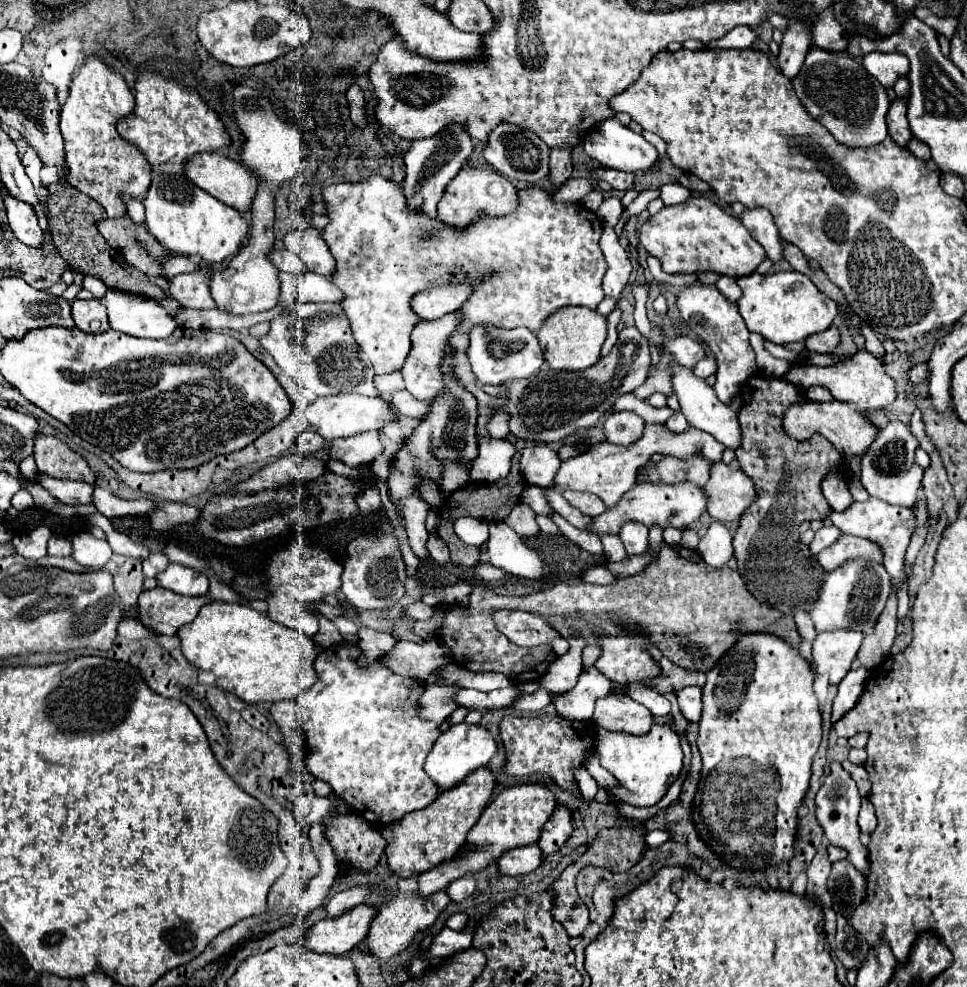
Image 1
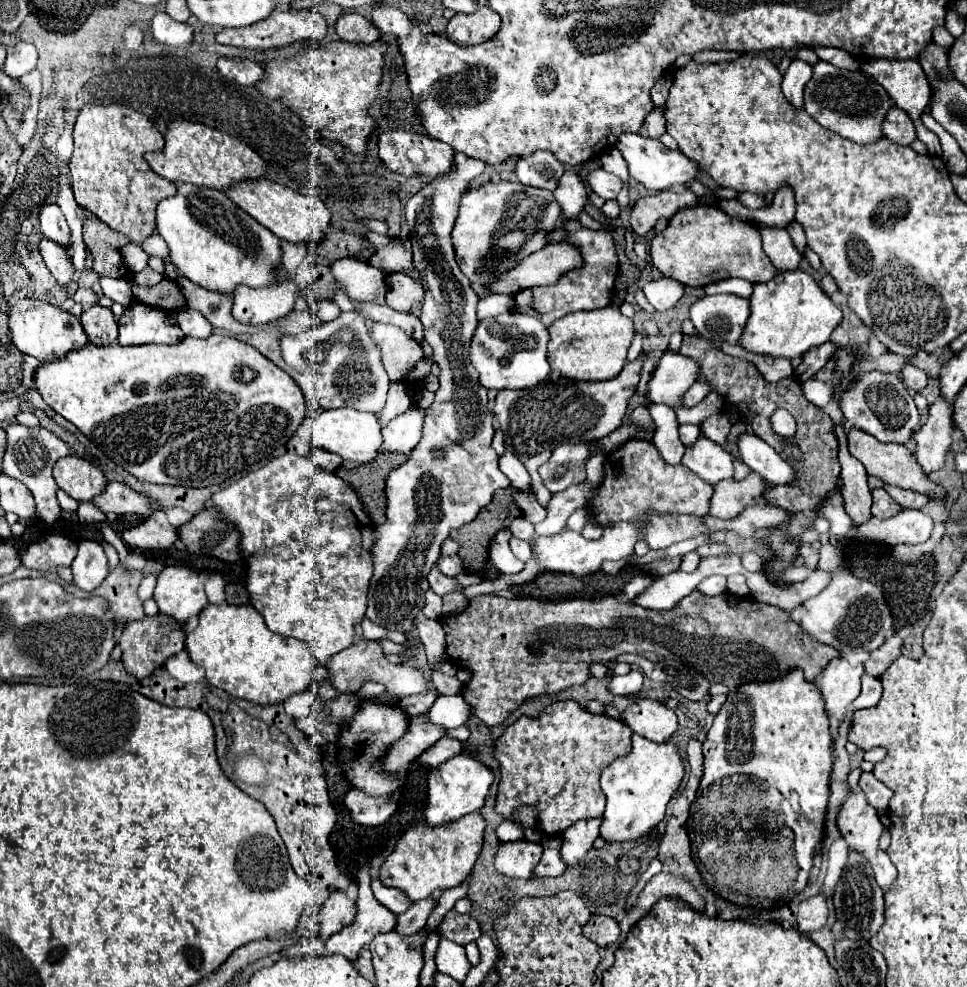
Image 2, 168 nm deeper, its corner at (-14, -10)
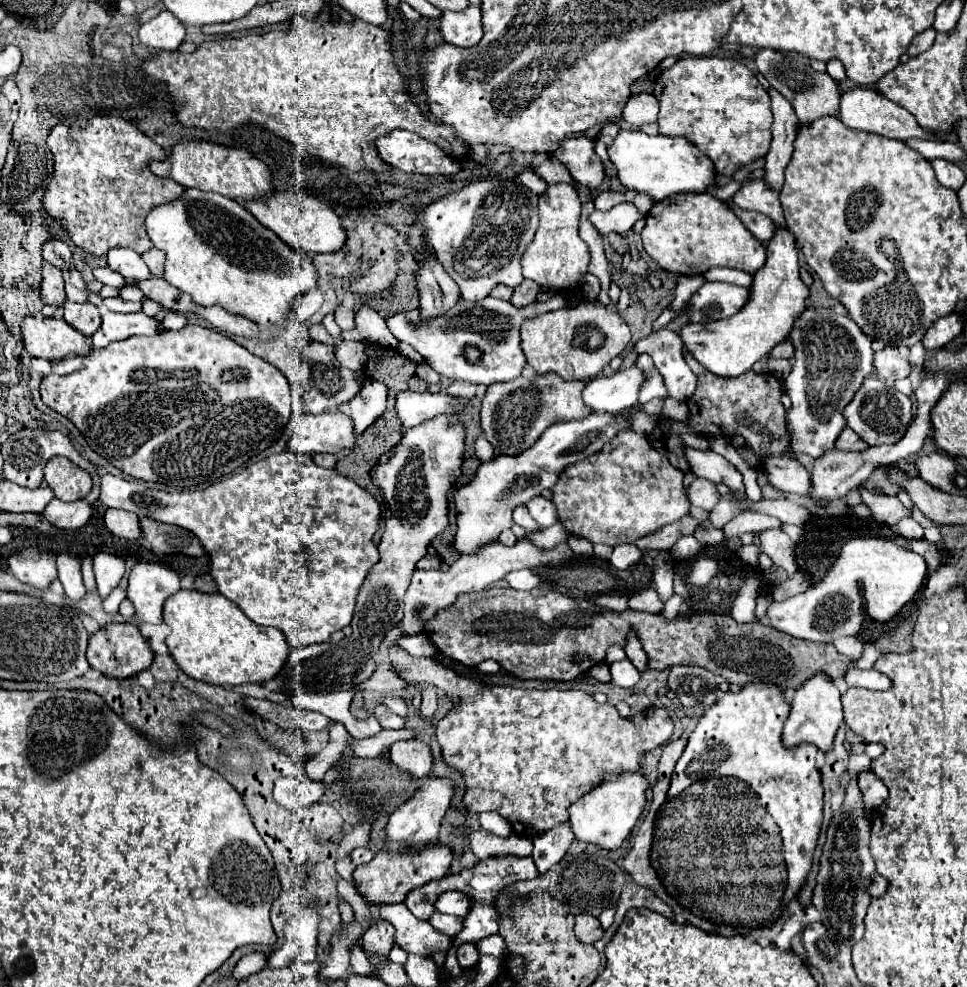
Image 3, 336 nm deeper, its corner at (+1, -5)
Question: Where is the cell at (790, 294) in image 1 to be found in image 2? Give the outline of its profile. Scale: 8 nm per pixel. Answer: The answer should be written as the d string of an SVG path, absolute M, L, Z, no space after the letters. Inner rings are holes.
M802 270L780 272L770 282L754 284L754 292L750 296L750 318L740 338L740 346L754 354L768 354L774 358L796 358L806 354L810 348L828 342L830 334L840 322L842 322L842 310L834 306L834 302L824 294L824 290L816 284L816 280L810 274Z

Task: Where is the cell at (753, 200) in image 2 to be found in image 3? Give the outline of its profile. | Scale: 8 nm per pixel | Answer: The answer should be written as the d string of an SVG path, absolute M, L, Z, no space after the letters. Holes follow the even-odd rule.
M755 179L755 181L747 181L735 195L733 201L741 207L741 209L753 209L753 211L761 211L765 215L769 215L773 219L775 225L785 227L785 219L781 213L781 203L779 203L779 193L771 187L767 187L765 179Z

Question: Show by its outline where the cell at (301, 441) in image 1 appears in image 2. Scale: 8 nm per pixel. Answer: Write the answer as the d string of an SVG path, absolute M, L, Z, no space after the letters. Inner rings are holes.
M312 448L310 458L316 460L316 462L318 462L324 470L328 470L328 472L334 472L334 470L342 464L342 458L340 458L340 456L336 456L336 454L328 452L328 450L322 450L322 448Z

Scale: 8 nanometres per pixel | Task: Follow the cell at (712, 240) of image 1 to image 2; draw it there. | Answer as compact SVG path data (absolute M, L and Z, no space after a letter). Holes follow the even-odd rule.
M690 206L676 212L664 232L652 238L652 264L668 278L684 286L706 286L726 278L742 278L752 284L770 282L776 268L762 250L760 230L752 224L736 220L718 206Z

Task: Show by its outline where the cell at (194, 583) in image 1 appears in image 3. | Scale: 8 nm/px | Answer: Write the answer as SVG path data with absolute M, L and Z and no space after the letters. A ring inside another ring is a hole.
M137 563L129 573L127 599L135 607L135 615L145 623L163 623L163 603L179 591L179 575L157 563Z

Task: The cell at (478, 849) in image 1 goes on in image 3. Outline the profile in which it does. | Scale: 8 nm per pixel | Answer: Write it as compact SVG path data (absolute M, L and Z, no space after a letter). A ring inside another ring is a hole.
M387 921L377 923L377 927L371 927L369 931L365 931L359 945L367 957L389 955L391 947L393 947L393 925Z

